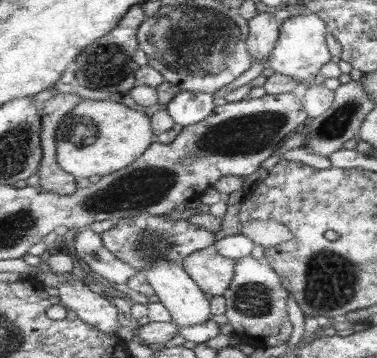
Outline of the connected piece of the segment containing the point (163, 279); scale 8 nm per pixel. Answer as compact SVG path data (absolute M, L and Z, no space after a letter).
M160 258L160 261L149 264L149 267L143 273L154 287L159 301L163 302L171 312L172 321L180 328L205 323L214 316L212 300L207 299L205 290L190 276L188 270L184 266L177 265L176 261Z

